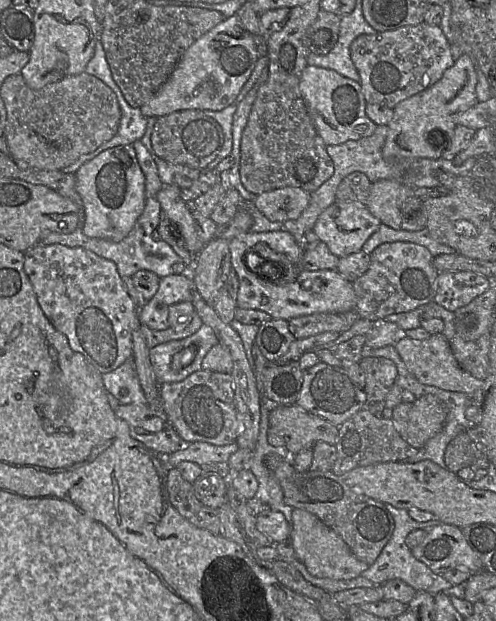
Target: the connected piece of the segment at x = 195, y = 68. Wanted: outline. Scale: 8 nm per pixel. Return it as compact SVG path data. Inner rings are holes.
M238 16L225 18L183 53L169 78L151 99L140 107L141 114L146 118L158 118L180 110L220 111L234 102L240 89L254 70L258 58L255 36L244 29Z

